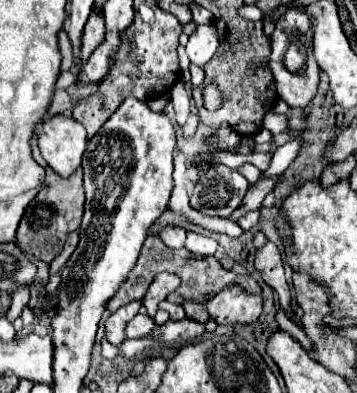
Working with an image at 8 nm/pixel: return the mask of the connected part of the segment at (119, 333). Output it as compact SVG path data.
M130 301L128 305L122 305L116 313L112 313L108 319L106 319L106 339L112 343L112 345L120 345L126 335L124 335L124 327L126 323L138 313L138 309L142 307L142 301Z

